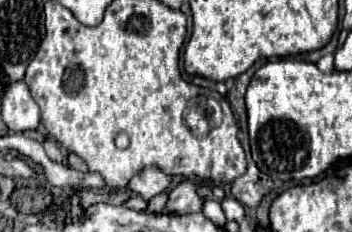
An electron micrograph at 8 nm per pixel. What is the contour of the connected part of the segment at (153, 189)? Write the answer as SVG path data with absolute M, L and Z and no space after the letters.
M148 166L148 168L144 168L140 174L136 174L136 176L130 180L128 188L130 188L134 194L142 196L144 200L150 200L150 198L154 198L156 194L166 192L166 190L170 188L170 184L172 184L172 176L168 176L166 172L162 172L162 170L156 168L156 166Z

